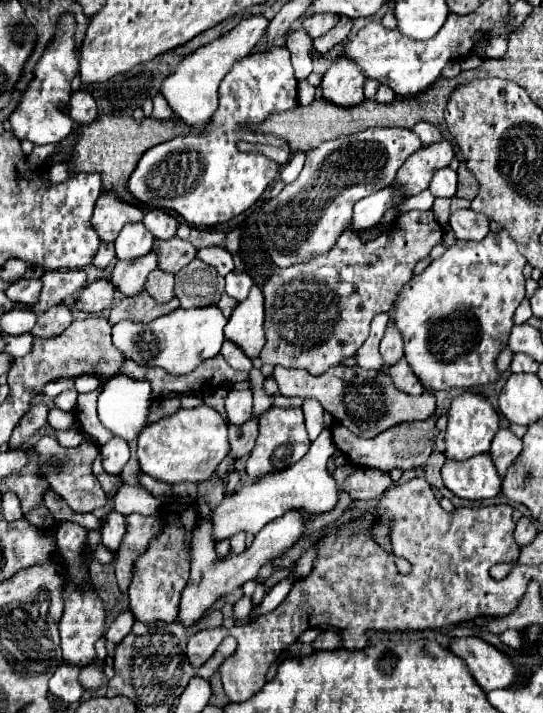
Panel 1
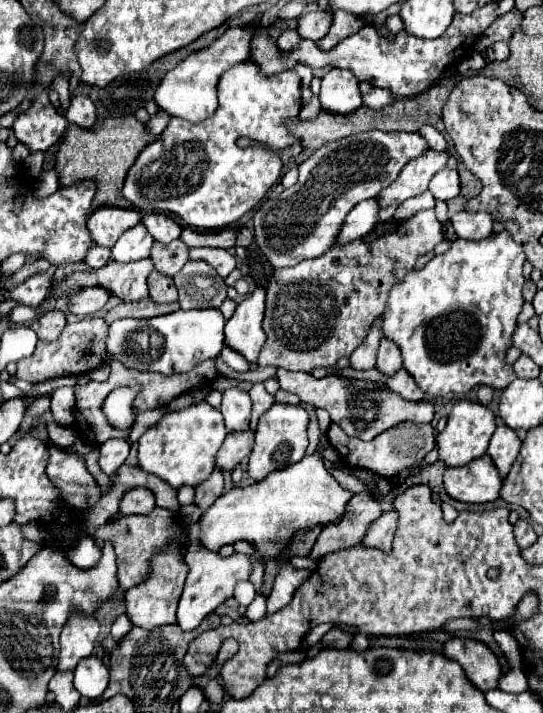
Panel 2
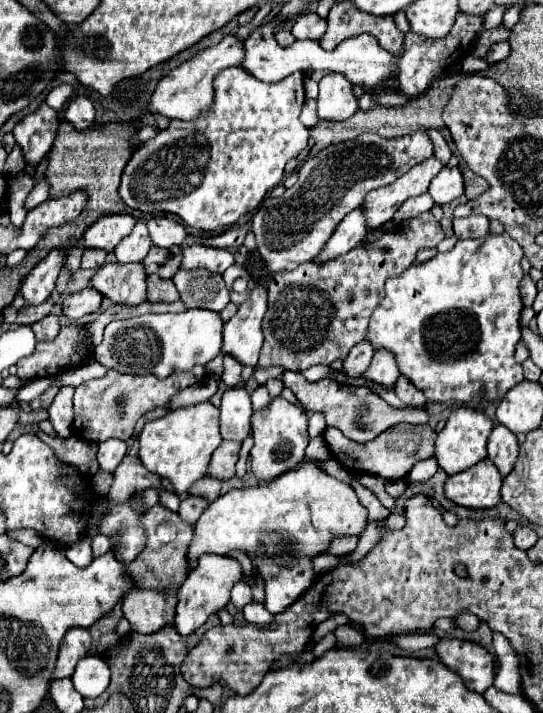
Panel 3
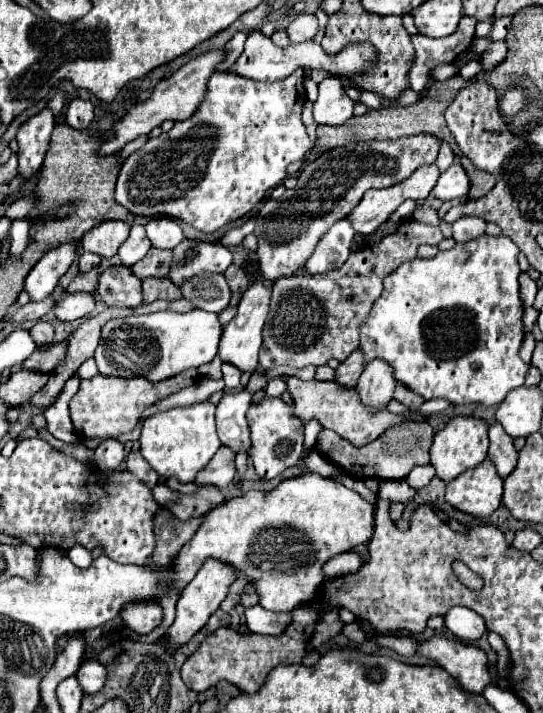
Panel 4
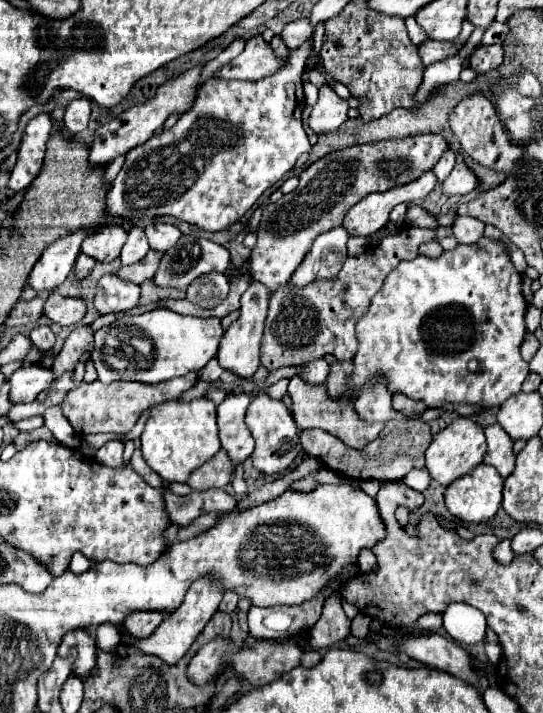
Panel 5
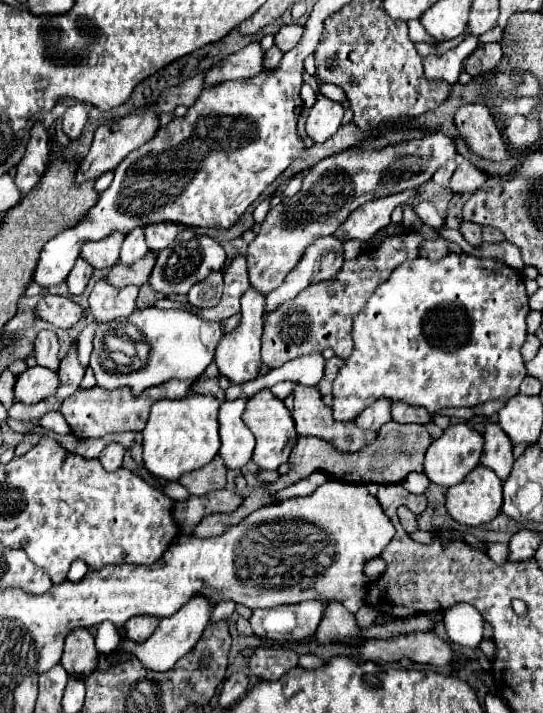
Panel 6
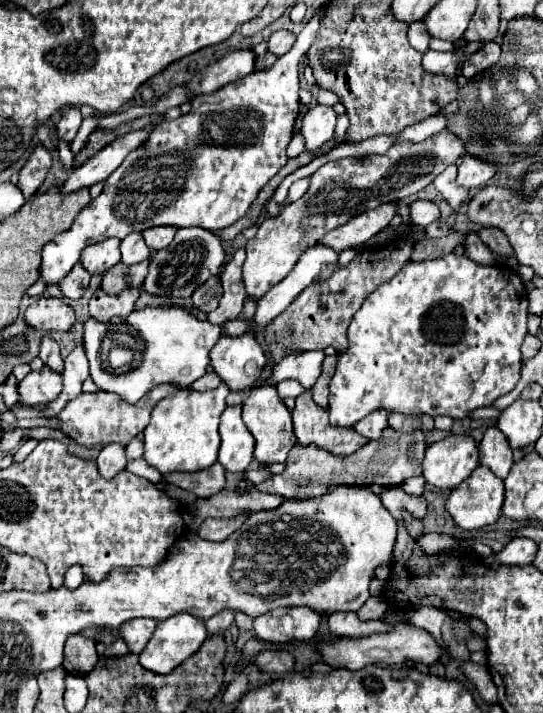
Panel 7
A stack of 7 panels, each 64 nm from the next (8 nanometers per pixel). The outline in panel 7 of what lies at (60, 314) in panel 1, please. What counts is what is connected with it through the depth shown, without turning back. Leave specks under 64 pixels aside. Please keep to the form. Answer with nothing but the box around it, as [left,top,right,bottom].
[40,336,64,374]

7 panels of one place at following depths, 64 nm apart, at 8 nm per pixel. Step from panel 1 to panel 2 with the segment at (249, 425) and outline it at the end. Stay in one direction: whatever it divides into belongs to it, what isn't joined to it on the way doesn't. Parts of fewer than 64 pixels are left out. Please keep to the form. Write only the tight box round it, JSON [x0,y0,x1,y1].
[216,430,254,472]

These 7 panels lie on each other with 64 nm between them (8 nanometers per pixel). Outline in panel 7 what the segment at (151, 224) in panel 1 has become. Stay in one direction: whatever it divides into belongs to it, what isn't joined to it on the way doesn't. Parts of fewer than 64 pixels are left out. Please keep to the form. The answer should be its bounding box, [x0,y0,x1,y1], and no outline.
[142,226,176,250]

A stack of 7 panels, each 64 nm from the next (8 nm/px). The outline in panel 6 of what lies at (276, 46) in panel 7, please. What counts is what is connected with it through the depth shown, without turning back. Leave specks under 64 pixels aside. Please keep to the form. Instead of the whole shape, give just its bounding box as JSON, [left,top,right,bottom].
[274,24,304,52]

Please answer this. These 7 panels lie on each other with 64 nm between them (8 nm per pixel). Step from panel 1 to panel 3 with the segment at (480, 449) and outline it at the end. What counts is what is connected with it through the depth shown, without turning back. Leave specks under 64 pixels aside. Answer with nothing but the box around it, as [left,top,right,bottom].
[434,408,492,476]

